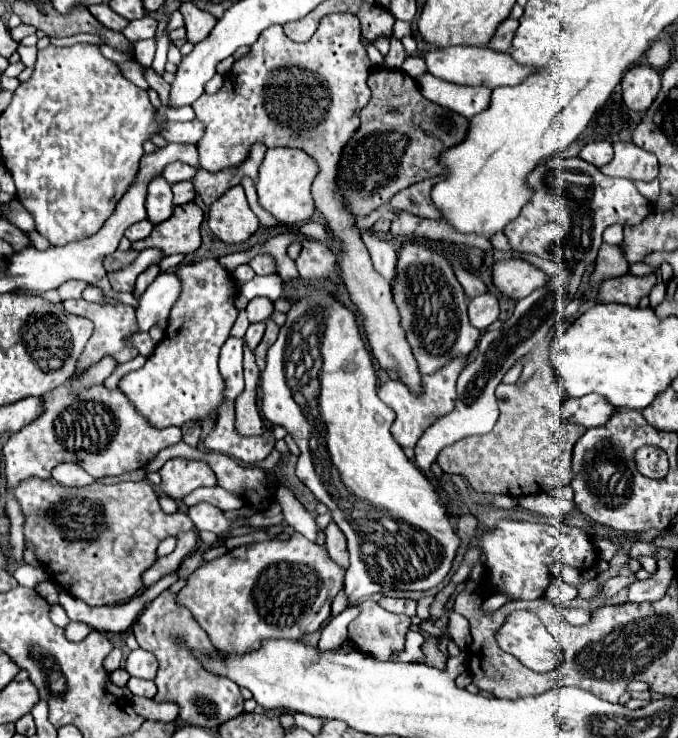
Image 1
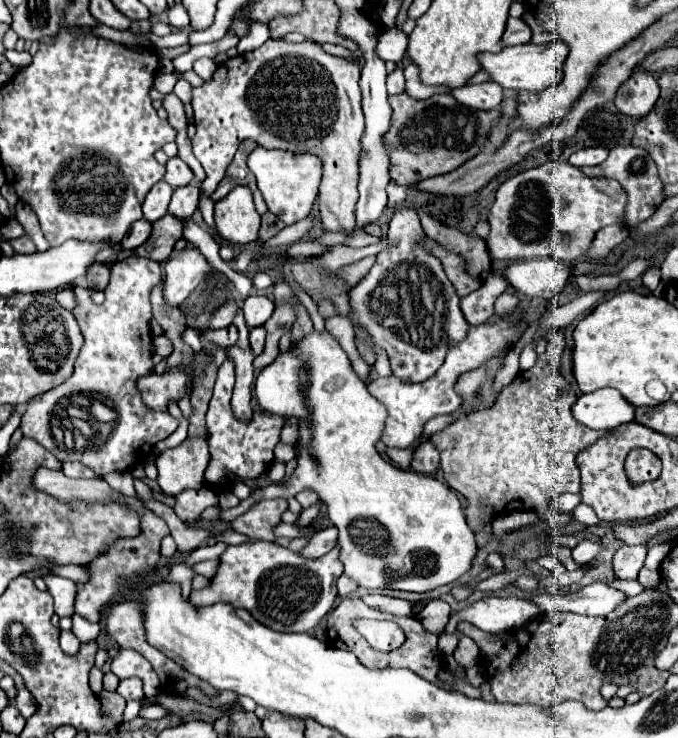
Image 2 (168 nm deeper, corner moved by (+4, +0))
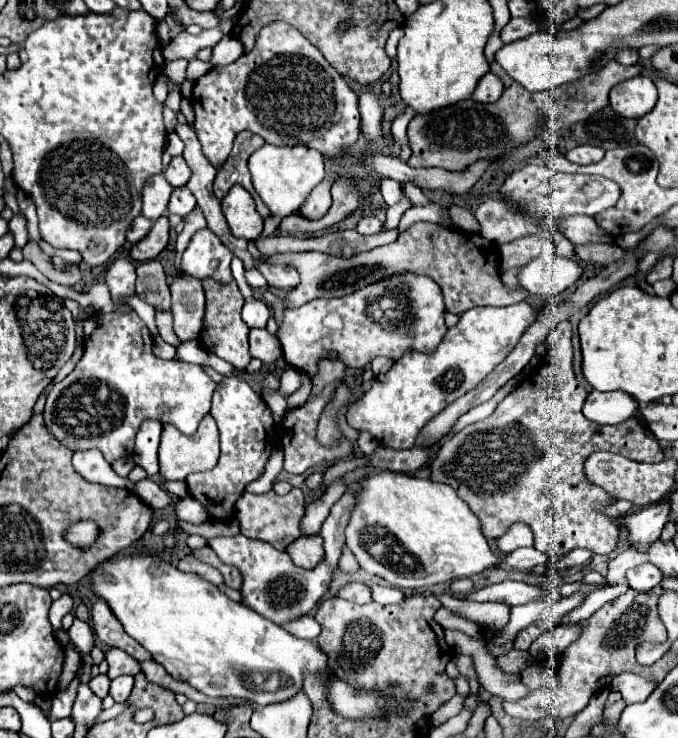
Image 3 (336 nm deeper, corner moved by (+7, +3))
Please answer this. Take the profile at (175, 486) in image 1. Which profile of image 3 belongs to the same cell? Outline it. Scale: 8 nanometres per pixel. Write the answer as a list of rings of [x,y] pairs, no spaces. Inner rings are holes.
[[[206,415],[200,421],[200,427],[194,435],[182,435],[176,427],[166,425],[162,429],[162,437],[160,437],[160,451],[158,451],[158,463],[160,463],[160,477],[164,481],[182,481],[186,479],[190,473],[198,473],[198,471],[208,471],[216,465],[220,457],[220,447],[218,447],[218,429],[216,423],[210,415]]]

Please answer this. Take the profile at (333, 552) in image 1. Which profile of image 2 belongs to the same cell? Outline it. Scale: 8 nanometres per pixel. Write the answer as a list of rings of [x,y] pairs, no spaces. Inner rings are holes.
[[[327,526],[327,528],[321,528],[319,532],[315,532],[309,538],[307,546],[299,554],[303,558],[321,558],[327,552],[331,552],[335,544],[337,544],[337,528],[335,526]]]

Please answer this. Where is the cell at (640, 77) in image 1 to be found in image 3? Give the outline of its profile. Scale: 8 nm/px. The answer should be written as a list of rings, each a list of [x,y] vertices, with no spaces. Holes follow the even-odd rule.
[[[644,75],[622,81],[610,91],[610,105],[622,117],[640,119],[642,115],[654,109],[654,103],[656,103],[656,87],[652,79]]]

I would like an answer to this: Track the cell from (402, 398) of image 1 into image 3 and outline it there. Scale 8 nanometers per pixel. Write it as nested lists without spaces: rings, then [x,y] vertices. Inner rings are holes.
[[[528,303],[508,307],[474,307],[462,313],[460,321],[448,329],[434,355],[410,353],[402,357],[386,375],[378,375],[372,387],[356,399],[346,413],[352,429],[368,431],[382,447],[410,449],[420,429],[446,405],[476,389],[496,365],[516,347],[518,339],[534,323],[536,309]]]

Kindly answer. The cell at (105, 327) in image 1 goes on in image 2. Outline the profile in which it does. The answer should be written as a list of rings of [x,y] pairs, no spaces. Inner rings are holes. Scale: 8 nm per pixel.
[[[131,256],[111,266],[111,280],[105,288],[105,302],[101,306],[91,302],[85,288],[81,286],[75,288],[77,308],[73,310],[73,314],[85,338],[75,362],[75,372],[61,386],[41,394],[39,398],[33,398],[27,404],[27,412],[23,414],[21,420],[23,436],[37,440],[41,446],[53,452],[57,460],[83,462],[89,468],[93,468],[99,476],[105,476],[109,472],[123,472],[129,466],[143,462],[157,442],[165,440],[177,430],[179,420],[173,418],[169,412],[149,410],[143,404],[141,394],[137,390],[137,380],[141,376],[153,374],[155,370],[155,364],[151,362],[153,354],[151,354],[151,328],[149,328],[151,320],[149,294],[157,282],[161,282],[161,266],[153,260]]]

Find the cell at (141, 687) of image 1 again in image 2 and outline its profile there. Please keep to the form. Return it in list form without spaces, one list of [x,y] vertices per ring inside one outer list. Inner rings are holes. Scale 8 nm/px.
[[[125,678],[119,682],[117,692],[125,698],[125,700],[143,700],[143,688],[141,688],[141,680],[139,678]]]

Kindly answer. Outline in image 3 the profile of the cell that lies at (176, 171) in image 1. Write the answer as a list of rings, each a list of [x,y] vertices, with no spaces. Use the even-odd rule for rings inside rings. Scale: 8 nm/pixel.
[[[172,157],[170,165],[164,169],[164,177],[172,187],[182,187],[190,179],[190,169],[182,157]]]

